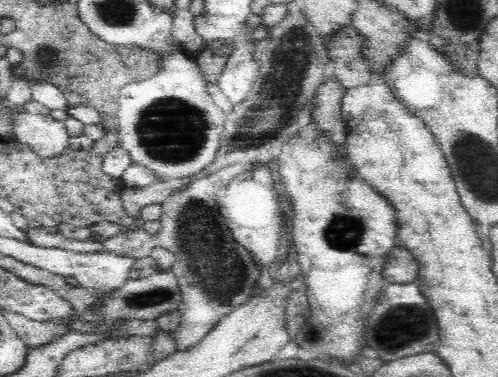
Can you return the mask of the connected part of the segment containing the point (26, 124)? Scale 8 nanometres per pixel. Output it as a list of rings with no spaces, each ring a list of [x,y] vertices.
[[[22,114],[16,124],[16,145],[30,147],[42,157],[60,156],[70,146],[70,132],[66,122],[34,114]]]

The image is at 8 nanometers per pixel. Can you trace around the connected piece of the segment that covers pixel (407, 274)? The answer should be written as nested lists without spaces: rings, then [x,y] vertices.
[[[396,247],[385,266],[385,277],[390,283],[410,284],[416,282],[420,269],[421,266],[412,251]]]

